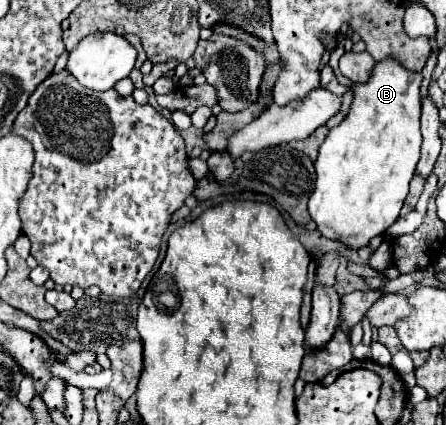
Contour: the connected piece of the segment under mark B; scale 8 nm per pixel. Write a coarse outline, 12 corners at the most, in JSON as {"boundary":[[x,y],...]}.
{"boundary":[[385,58],[313,162],[321,236],[369,246],[421,150],[421,72]]}

